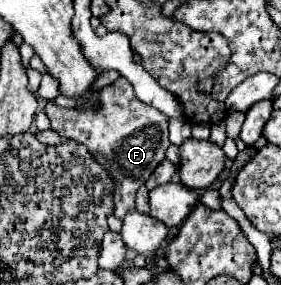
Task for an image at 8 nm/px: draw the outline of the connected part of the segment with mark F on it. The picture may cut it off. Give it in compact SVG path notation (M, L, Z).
M117 78L113 84L101 88L101 92L97 92L97 106L79 106L79 108L61 108L53 102L45 104L45 114L51 122L51 130L55 130L59 136L67 138L67 140L75 140L79 144L85 144L87 150L95 156L95 160L107 170L107 174L113 180L113 204L115 204L115 216L121 218L125 216L125 212L135 210L135 192L139 190L139 186L143 186L149 176L153 174L153 170L157 168L157 164L165 158L165 150L171 144L167 138L167 116L157 112L153 106L143 104L141 100L137 100L137 96L133 94L133 86L125 80L125 78Z

